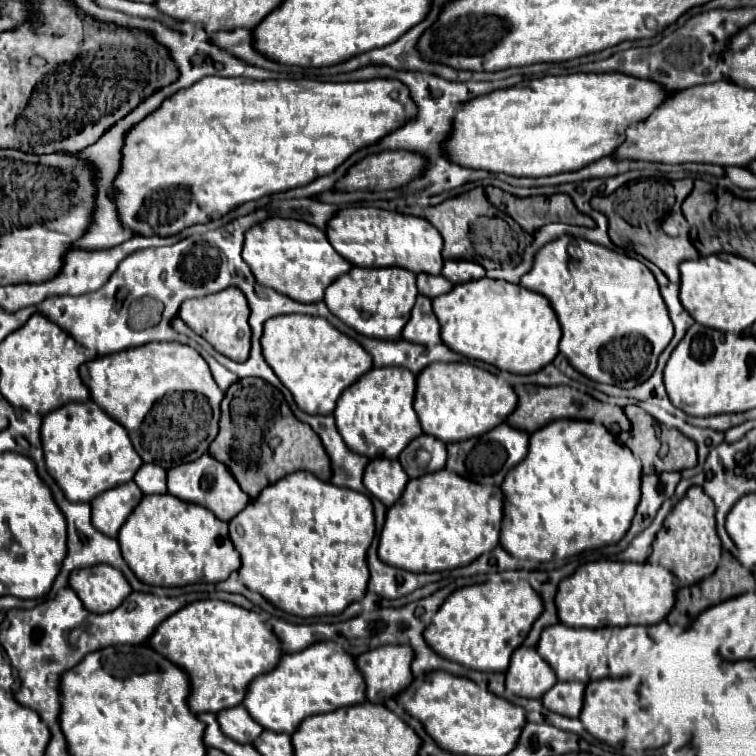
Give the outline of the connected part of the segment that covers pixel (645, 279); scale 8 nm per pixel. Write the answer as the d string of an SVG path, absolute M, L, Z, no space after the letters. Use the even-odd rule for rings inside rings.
M562 235L560 239L548 243L546 247L542 247L536 253L534 267L528 275L522 277L520 285L544 295L550 301L550 305L556 311L556 317L560 321L560 327L562 327L560 353L566 355L568 363L576 371L580 371L582 375L586 375L592 381L608 383L608 385L612 385L616 381L614 375L602 371L602 367L600 367L600 349L604 345L608 345L620 337L626 337L626 335L644 337L652 345L652 351L650 351L650 355L652 355L650 357L650 375L652 375L658 355L666 349L666 345L674 337L674 325L668 317L666 303L662 301L658 283L656 283L654 275L650 273L650 269L646 265L642 265L638 259L616 253L602 245L596 245L596 243L590 243L584 239L576 239L572 235Z

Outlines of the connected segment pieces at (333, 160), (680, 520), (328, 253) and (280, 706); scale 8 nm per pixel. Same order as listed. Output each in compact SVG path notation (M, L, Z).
M204 77L192 87L180 89L172 97L168 97L156 111L146 115L140 123L136 123L130 131L126 131L122 141L122 159L120 159L120 171L112 181L112 203L116 205L120 223L130 229L134 235L142 237L166 237L180 233L186 227L208 223L212 219L220 219L234 207L256 201L264 195L280 193L286 189L294 189L294 185L306 185L314 181L314 177L332 173L340 163L344 163L354 151L360 147L372 145L382 137L382 133L390 133L390 129L398 129L398 125L404 125L408 115L414 111L414 103L408 97L408 89L394 79L370 79L370 81L352 81L352 83L322 83L322 81L310 81L310 79L278 79L278 81L252 81L252 79L226 79L226 77Z
M690 487L686 495L672 507L662 529L658 531L648 555L648 563L662 565L676 577L678 587L684 587L694 585L702 577L714 573L720 553L722 547L718 535L714 533L714 503L702 493L702 489Z
M268 217L246 231L242 259L252 269L260 285L276 289L298 303L322 301L324 289L352 269L352 265L334 251L322 229L306 221L284 217Z
M314 643L304 651L282 655L278 665L254 677L250 687L246 687L246 697L242 707L250 713L258 725L274 733L292 735L298 725L316 713L330 713L338 707L348 707L366 701L364 681L354 665L354 657L348 655L340 645L334 643Z

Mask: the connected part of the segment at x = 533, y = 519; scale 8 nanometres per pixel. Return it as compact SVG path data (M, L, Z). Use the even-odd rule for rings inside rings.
M558 419L552 421L548 425L544 425L542 429L538 429L536 433L530 435L530 447L528 447L528 455L514 467L510 469L510 473L506 475L504 483L502 483L502 493L504 493L504 519L501 524L500 547L510 553L516 559L532 559L532 561L552 561L554 557L572 557L578 555L580 551L586 549L598 549L604 545L612 545L618 543L626 531L630 529L632 517L636 513L636 505L640 501L640 473L642 473L642 465L638 461L638 457L634 457L634 453L630 449L626 449L624 445L620 445L616 441L616 437L606 431L604 425L596 425L590 421L572 421L572 419Z

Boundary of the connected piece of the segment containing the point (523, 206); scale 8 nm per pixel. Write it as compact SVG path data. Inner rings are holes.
M486 187L486 197L492 205L508 213L520 227L528 233L536 233L546 223L570 223L582 227L594 227L594 219L580 213L568 195L550 195L550 197L514 197L502 189Z

